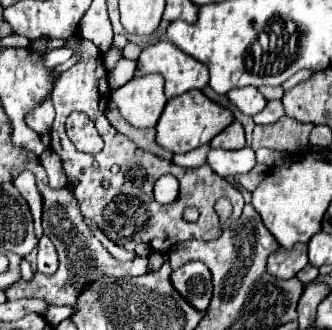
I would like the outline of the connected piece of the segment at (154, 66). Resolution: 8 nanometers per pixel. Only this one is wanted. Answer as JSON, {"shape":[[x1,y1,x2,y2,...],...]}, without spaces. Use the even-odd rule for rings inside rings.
{"shape":[[161,40,159,44,141,52,135,76,145,76,151,72,163,74,167,98,175,98,193,88,201,90,209,84,207,66,181,52,169,40]]}

